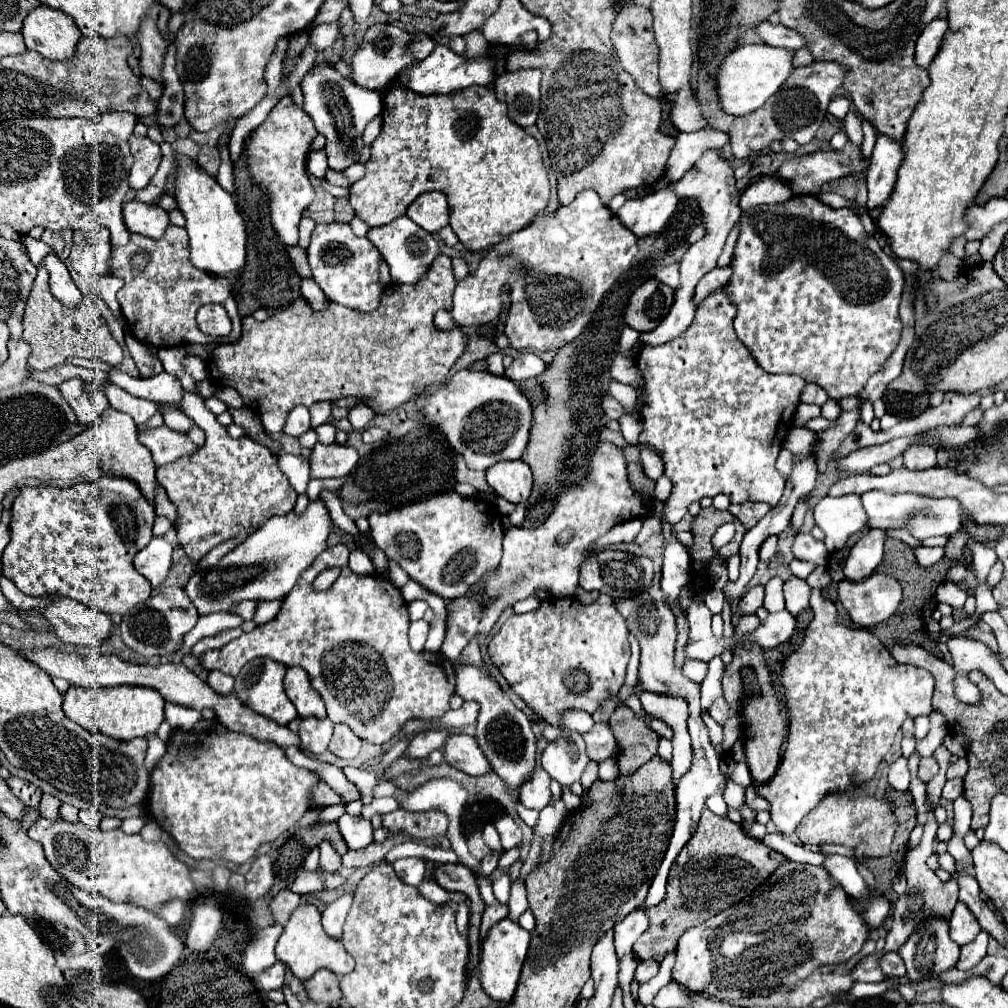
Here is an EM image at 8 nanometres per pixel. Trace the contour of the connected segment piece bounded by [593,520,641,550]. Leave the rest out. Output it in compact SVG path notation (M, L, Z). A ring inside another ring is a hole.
M629 520L625 524L619 524L613 530L609 530L605 536L601 536L593 544L593 550L601 550L601 548L607 548L607 546L617 544L617 542L631 542L639 530L641 530L641 520Z

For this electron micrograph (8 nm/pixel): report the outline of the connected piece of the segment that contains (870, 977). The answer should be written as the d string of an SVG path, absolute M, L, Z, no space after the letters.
M869 956L869 958L865 958L865 968L851 970L851 978L855 978L855 982L881 982L885 976L877 968L877 958Z

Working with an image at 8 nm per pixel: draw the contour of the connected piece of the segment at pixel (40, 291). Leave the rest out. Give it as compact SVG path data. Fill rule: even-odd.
M39 268L39 274L35 278L35 286L29 294L25 312L23 312L23 338L31 344L33 354L29 356L29 366L35 370L49 370L55 366L65 364L73 356L89 358L89 360L101 360L111 366L119 366L123 360L123 350L111 336L105 320L95 310L87 308L65 308L61 306L49 290L47 284L47 272Z

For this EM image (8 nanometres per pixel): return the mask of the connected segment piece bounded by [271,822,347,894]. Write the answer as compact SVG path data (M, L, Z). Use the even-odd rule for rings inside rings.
M317 822L307 828L293 828L289 838L285 838L283 834L273 842L273 848L277 850L277 858L273 864L277 880L271 894L277 894L295 878L309 850L313 846L319 846L323 840L329 840L339 854L347 852L347 844L343 842L343 836L339 834L337 822Z

